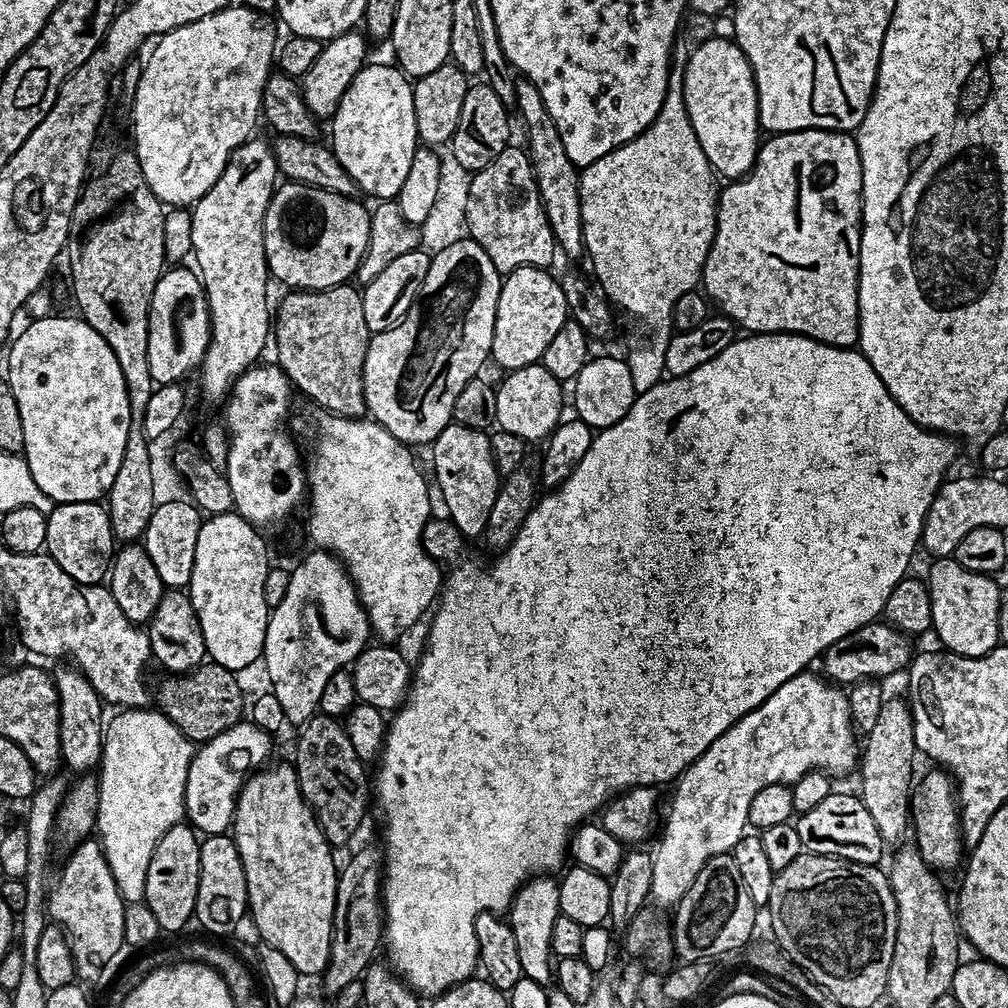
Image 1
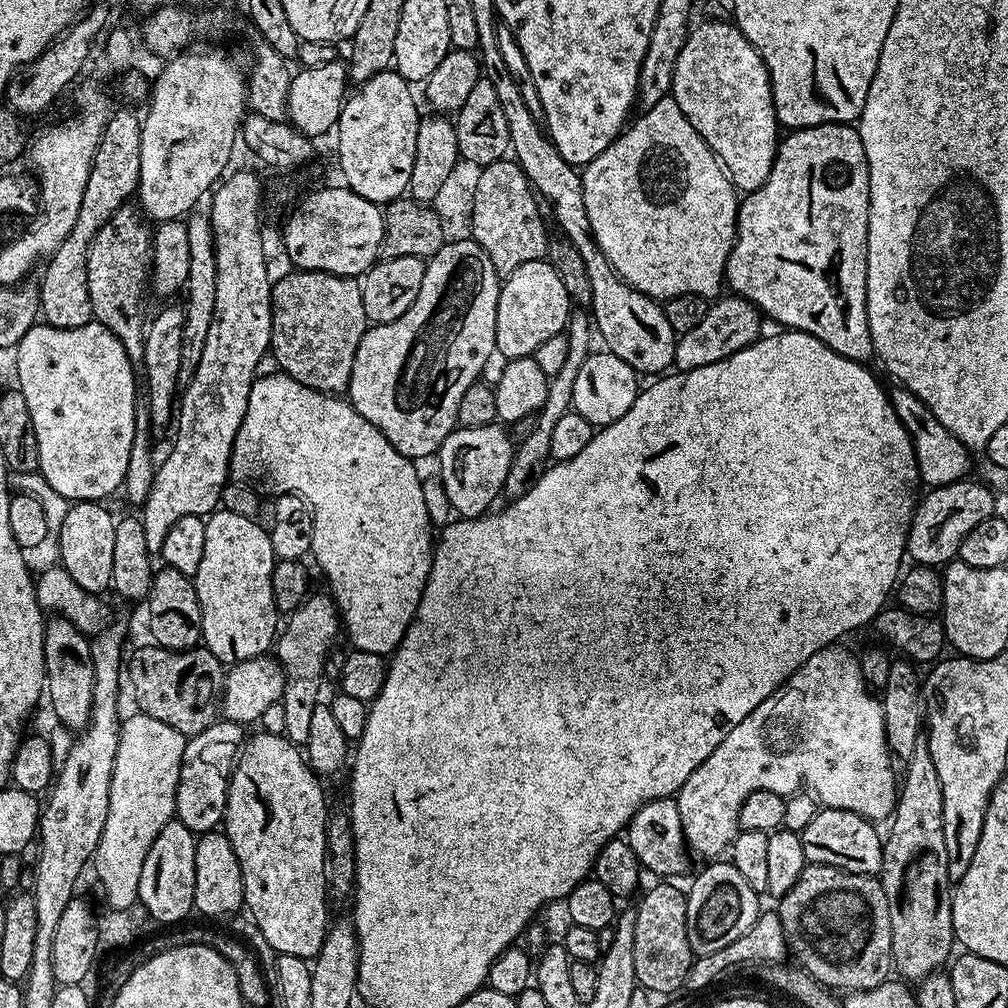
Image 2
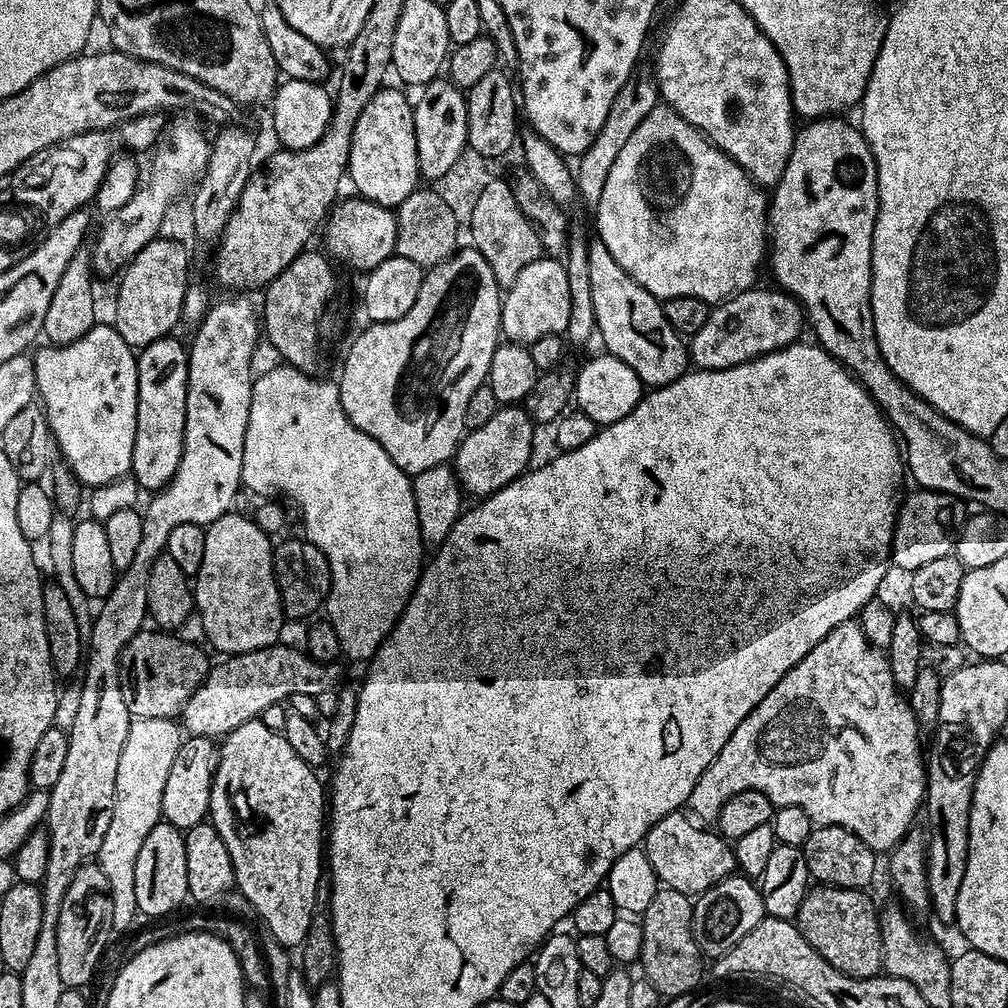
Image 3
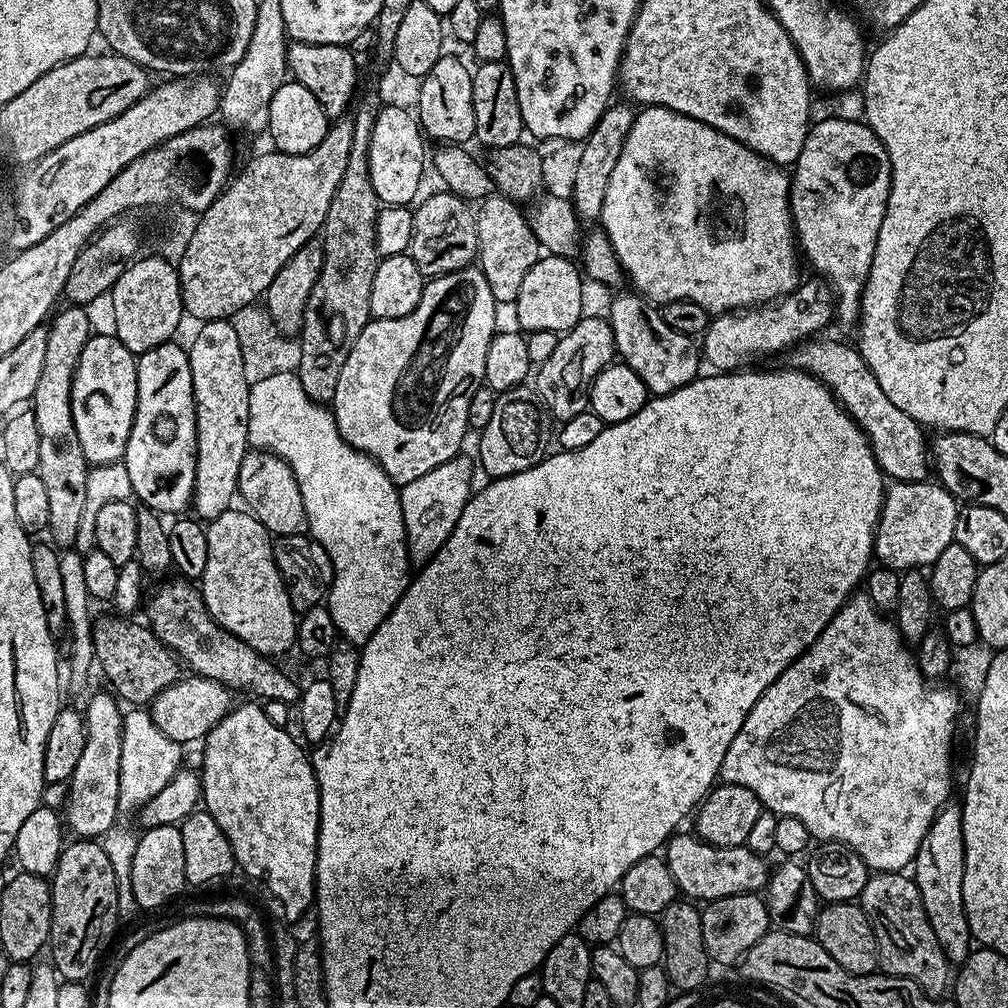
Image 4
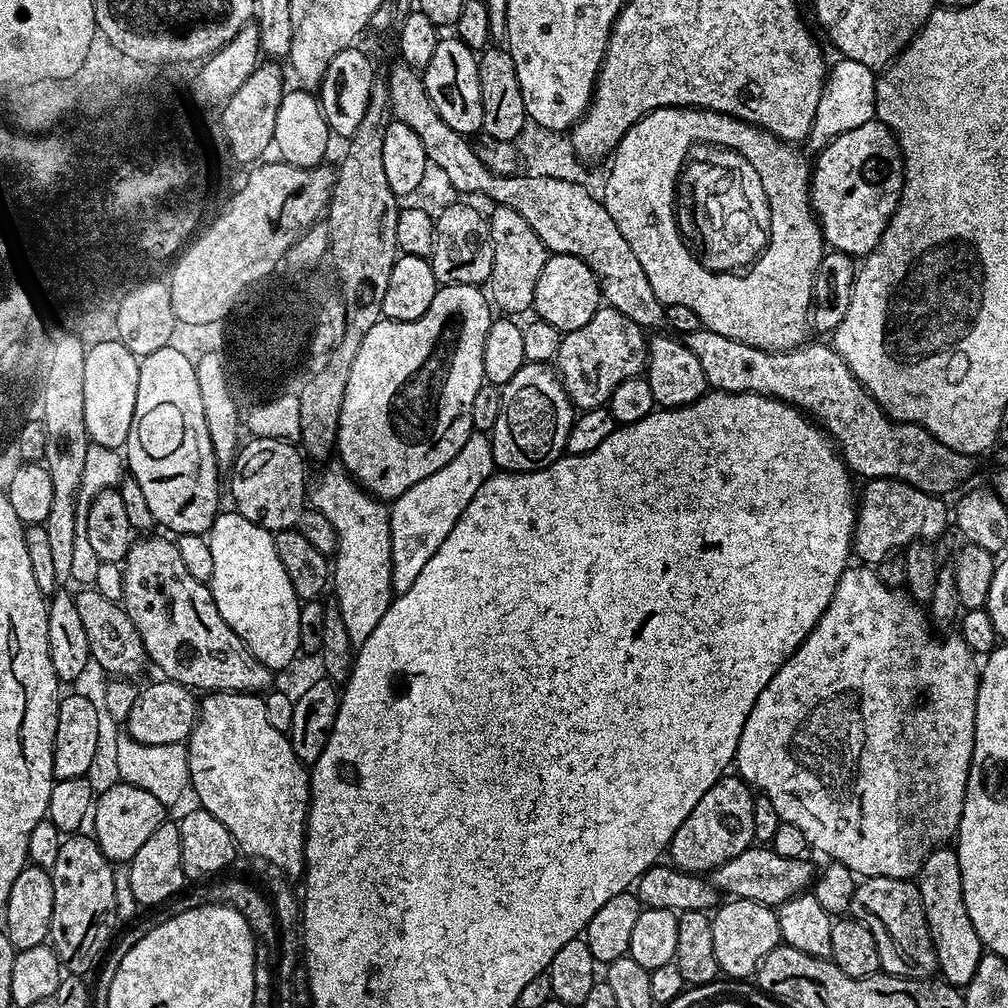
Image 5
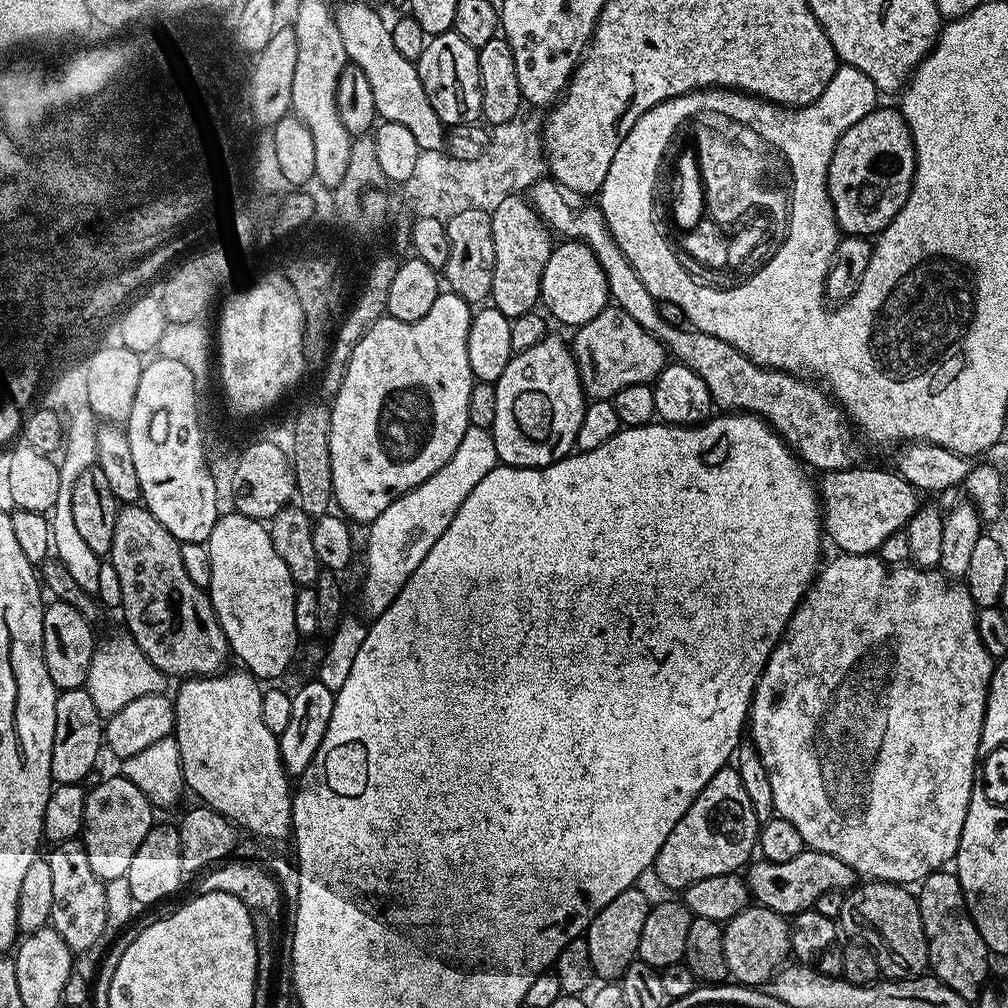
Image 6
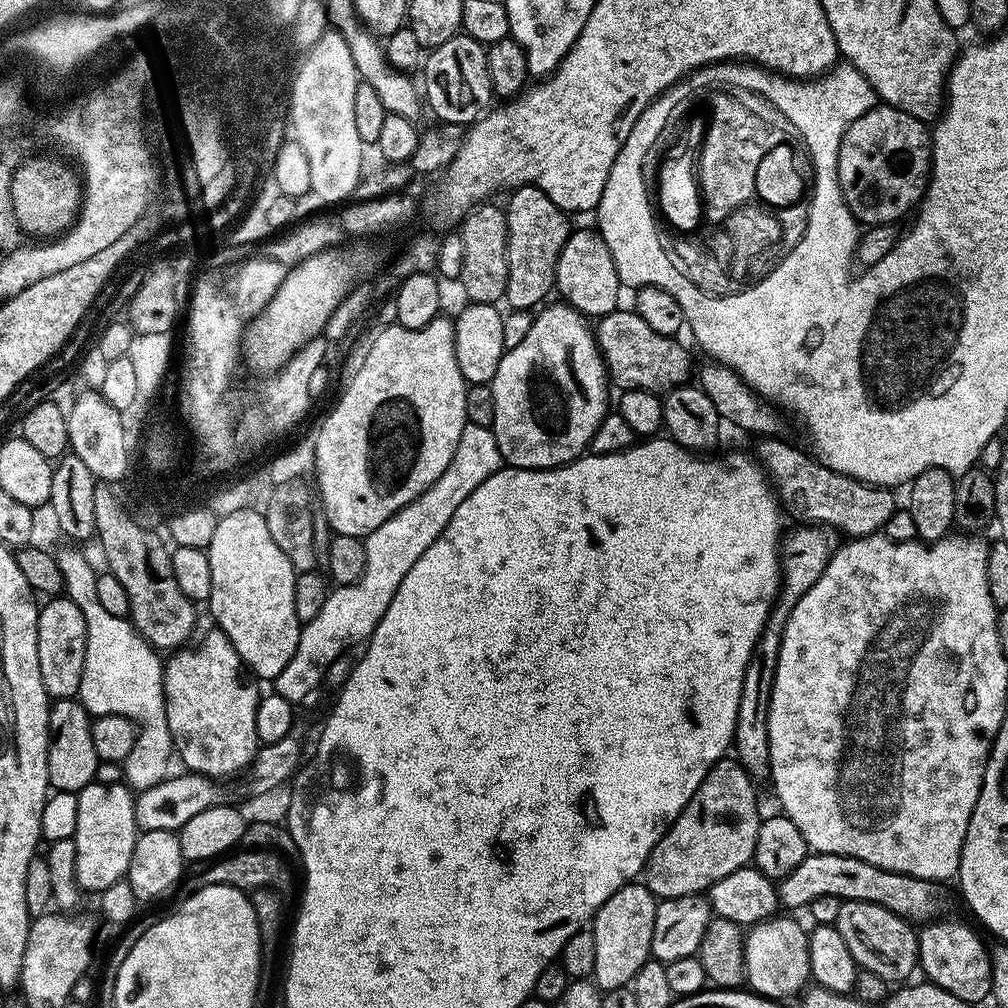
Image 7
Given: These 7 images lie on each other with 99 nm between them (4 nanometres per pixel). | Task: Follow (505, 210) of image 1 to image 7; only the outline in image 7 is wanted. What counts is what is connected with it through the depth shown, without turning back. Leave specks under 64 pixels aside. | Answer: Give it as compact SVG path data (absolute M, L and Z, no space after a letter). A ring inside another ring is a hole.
M524 184L515 189L506 203L508 213L508 278L506 280L506 294L504 300L512 310L532 310L543 305L549 299L548 291L553 291L556 283L556 267L562 248L566 246L570 235L568 228L569 213L563 212L541 188L533 184Z

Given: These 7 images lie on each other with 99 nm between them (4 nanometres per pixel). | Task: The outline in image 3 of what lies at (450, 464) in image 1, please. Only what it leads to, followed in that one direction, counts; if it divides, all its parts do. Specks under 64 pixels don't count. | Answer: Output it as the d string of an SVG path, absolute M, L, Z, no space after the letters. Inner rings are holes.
M502 406L486 426L471 429L456 447L454 457L454 471L461 489L467 495L469 492L476 496L472 498L483 498L523 476L532 456L532 428L534 421L528 415L527 407Z

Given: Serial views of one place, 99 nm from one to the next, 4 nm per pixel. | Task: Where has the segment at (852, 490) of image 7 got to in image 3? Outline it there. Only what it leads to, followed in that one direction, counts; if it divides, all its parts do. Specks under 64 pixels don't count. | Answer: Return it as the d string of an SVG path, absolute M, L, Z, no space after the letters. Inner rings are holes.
M912 490L903 497L900 513L896 516L896 529L892 539L891 563L896 564L905 574L918 570L918 566L926 566L926 562L934 562L934 558L942 558L953 551L962 524L961 505L953 497L944 492Z

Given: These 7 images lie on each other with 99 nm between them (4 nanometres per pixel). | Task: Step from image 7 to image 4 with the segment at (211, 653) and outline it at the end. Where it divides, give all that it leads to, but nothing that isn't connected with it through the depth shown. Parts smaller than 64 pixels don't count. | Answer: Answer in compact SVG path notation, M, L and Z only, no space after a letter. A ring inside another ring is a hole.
M237 703L204 737L204 761L198 765L203 807L222 826L239 871L268 887L269 894L280 903L285 921L296 920L313 907L320 829L320 791L312 762L309 753L300 749L301 741L290 733L288 728L274 726L259 703Z

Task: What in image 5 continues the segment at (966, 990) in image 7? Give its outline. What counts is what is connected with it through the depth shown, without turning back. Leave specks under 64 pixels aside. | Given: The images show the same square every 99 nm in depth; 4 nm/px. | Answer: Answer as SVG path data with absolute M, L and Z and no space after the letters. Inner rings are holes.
M955 847L935 848L919 870L918 883L939 975L945 984L967 986L970 978L974 978L974 970L978 970L978 962L986 949L978 938L978 930L974 930L974 922L970 922L970 914L966 914L966 902L962 898L962 870L958 870Z

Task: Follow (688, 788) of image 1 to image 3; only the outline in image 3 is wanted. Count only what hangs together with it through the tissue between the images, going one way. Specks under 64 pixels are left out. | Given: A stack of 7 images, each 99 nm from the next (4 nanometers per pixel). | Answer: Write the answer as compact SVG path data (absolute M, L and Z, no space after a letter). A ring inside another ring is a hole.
M847 620L842 626L834 626L834 630L830 630L830 634L826 634L826 638L822 638L822 642L818 642L818 646L814 646L814 650L810 650L810 654L806 654L806 658L802 658L802 662L798 662L798 666L790 669L778 682L778 686L774 686L774 690L770 690L770 694L766 694L766 698L762 698L762 702L758 702L758 706L754 706L754 710L750 710L750 714L746 714L746 718L740 723L738 730L734 730L734 734L730 734L730 742L726 742L726 746L722 746L718 758L714 758L714 762L710 762L710 766L706 766L702 778L698 778L698 786L694 786L692 791L690 808L693 808L701 816L701 818L699 817L701 821L715 821L720 815L722 806L726 806L726 802L734 794L738 794L742 790L758 790L762 794L766 794L766 798L770 798L773 806L782 808L798 806L802 810L806 810L806 814L810 814L813 825L842 826L846 830L858 834L858 838L862 838L862 842L866 842L866 846L870 846L873 852L888 854L908 833L908 829L917 823L916 811L919 808L921 811L926 800L928 786L926 752L925 749L920 749L920 739L922 739L922 733L914 716L914 710L908 704L907 695L894 682L894 674L890 670L887 655L881 649L870 646L866 634L862 634L856 620Z

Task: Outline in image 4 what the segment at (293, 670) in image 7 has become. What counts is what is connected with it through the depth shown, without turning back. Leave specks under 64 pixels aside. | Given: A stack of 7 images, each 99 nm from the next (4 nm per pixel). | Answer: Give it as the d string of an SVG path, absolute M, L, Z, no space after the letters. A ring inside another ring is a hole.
M457 454L442 466L434 466L422 478L414 478L414 482L400 488L400 501L402 502L402 518L406 526L406 542L408 543L408 559L413 565L423 566L429 564L442 550L446 538L454 530L458 518L462 518L462 510L474 491L472 485L472 464L464 457Z

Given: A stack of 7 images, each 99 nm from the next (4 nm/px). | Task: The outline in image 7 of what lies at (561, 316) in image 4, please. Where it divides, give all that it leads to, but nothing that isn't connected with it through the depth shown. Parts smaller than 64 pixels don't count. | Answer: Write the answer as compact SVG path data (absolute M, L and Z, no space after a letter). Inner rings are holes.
M599 231L576 232L569 235L566 246L558 258L556 267L555 291L560 291L559 299L584 313L588 318L599 318L617 311L622 293L622 285L618 278L618 270L614 266L614 258L610 254L610 246L600 237Z

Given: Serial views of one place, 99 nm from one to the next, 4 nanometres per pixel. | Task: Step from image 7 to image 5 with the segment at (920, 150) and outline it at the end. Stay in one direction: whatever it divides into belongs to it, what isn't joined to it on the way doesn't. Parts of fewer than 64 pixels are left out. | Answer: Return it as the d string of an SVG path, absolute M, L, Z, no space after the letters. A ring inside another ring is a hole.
M873 118L854 130L846 130L846 134L835 136L815 155L806 191L812 195L812 211L820 222L820 233L824 235L825 245L853 258L868 256L892 223L892 215L900 205L900 195L904 193L904 159L895 134Z

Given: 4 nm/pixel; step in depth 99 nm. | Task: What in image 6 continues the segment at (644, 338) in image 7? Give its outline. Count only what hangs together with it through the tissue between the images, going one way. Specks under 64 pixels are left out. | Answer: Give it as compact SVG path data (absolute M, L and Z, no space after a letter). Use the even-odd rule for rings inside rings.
M615 306L603 308L594 318L590 318L590 322L579 325L575 332L576 337L570 340L570 347L580 371L580 380L584 383L584 395L589 401L611 400L618 394L618 390L626 390L626 386L652 384L665 366L664 345L655 340L642 326L638 326L638 322L634 322L634 318L630 318L630 314L626 314L626 310L621 308Z

